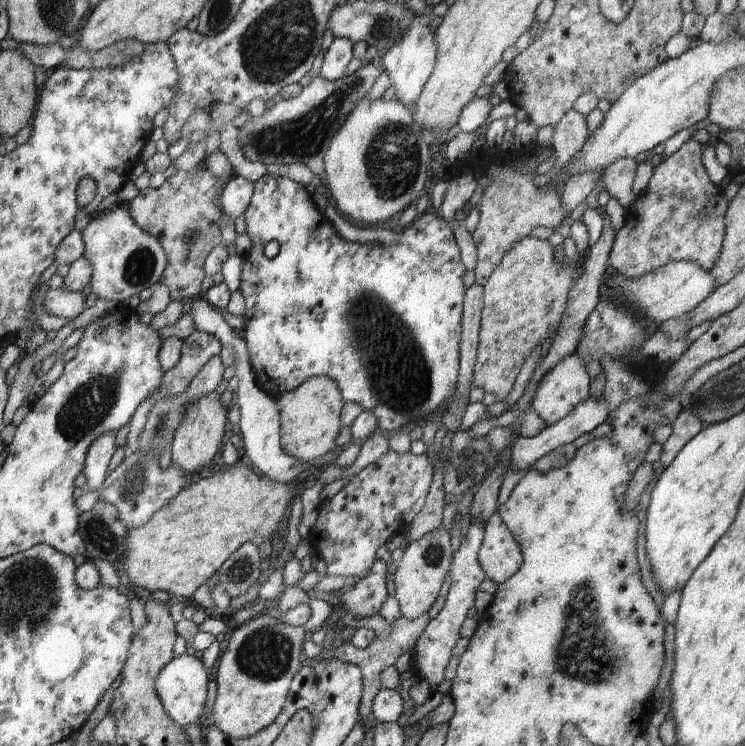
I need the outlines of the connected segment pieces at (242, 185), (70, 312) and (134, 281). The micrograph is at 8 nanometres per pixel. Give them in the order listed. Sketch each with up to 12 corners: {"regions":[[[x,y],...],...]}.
{"regions":[[[232,176],[223,186],[219,204],[226,219],[248,209],[252,182]],[[50,289],[46,311],[71,319],[81,314],[86,299],[81,292]],[[125,204],[81,233],[92,292],[120,305],[157,284],[159,240]]]}

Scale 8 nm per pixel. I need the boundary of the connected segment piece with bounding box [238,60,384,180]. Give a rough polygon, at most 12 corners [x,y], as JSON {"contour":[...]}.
{"contour":[[378,60],[336,81],[318,76],[240,129],[244,157],[325,157],[384,71]]}

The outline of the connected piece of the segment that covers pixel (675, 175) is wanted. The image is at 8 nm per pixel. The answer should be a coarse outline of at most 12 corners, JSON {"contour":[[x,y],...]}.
{"contour":[[695,138],[626,210],[608,268],[640,279],[673,261],[708,271],[728,202]]}

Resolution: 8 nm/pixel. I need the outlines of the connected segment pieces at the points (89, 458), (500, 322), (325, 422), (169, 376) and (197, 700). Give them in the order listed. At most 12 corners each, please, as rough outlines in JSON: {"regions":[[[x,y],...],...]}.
{"regions":[[[114,433],[94,440],[86,454],[85,488],[97,491],[117,451]],[[525,237],[483,287],[471,386],[505,401],[580,274]],[[312,376],[275,400],[280,445],[310,461],[336,447],[345,401]],[[195,331],[165,372],[156,399],[181,394],[220,355],[216,336]],[[185,653],[162,668],[155,690],[180,728],[202,716],[210,674]]]}

